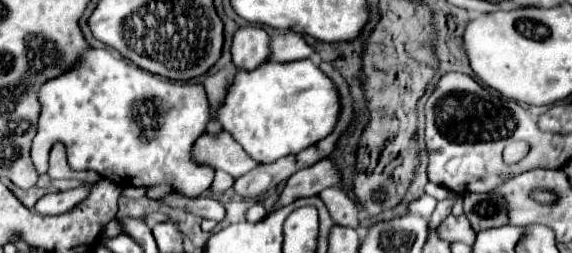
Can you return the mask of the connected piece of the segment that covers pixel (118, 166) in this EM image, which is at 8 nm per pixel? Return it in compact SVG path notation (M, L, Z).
M92 49L92 51L86 51L82 55L84 59L80 59L80 63L56 77L56 79L50 79L48 83L44 83L38 91L38 99L42 103L42 115L40 115L40 121L38 121L38 135L34 137L34 143L32 143L32 161L38 169L40 175L46 175L48 173L48 155L50 155L50 147L56 143L56 141L64 141L66 143L66 151L68 151L68 163L72 169L76 171L84 171L84 169L92 169L96 171L98 175L102 175L104 179L112 179L114 183L118 183L120 187L150 187L150 185L156 185L156 183L170 183L178 193L186 195L186 197L198 197L200 193L204 193L210 185L212 185L212 177L214 177L214 171L210 167L204 167L204 165L196 165L190 161L190 149L194 145L194 139L198 135L204 133L206 129L206 123L208 123L208 111L210 111L210 105L208 105L208 99L206 99L206 93L204 93L204 87L200 83L192 83L192 81L170 81L170 79L162 79L158 75L152 75L140 67L136 67L132 61L126 61L126 59L116 59L112 53L108 53L106 49Z

